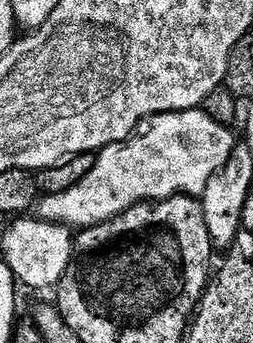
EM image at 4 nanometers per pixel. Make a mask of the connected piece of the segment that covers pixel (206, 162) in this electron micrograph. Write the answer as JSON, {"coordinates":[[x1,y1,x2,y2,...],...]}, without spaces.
{"coordinates":[[201,108,152,115,138,124,125,141,117,141,97,150,92,171,88,171,88,175,84,175,84,179,80,179,76,187,63,193,45,194,37,202,37,216,53,225,64,225,81,231,104,223,128,211,133,205,163,201,179,195,201,195,211,179,226,166,228,159,233,155,236,148,234,131,231,126,221,125,210,118]]}

